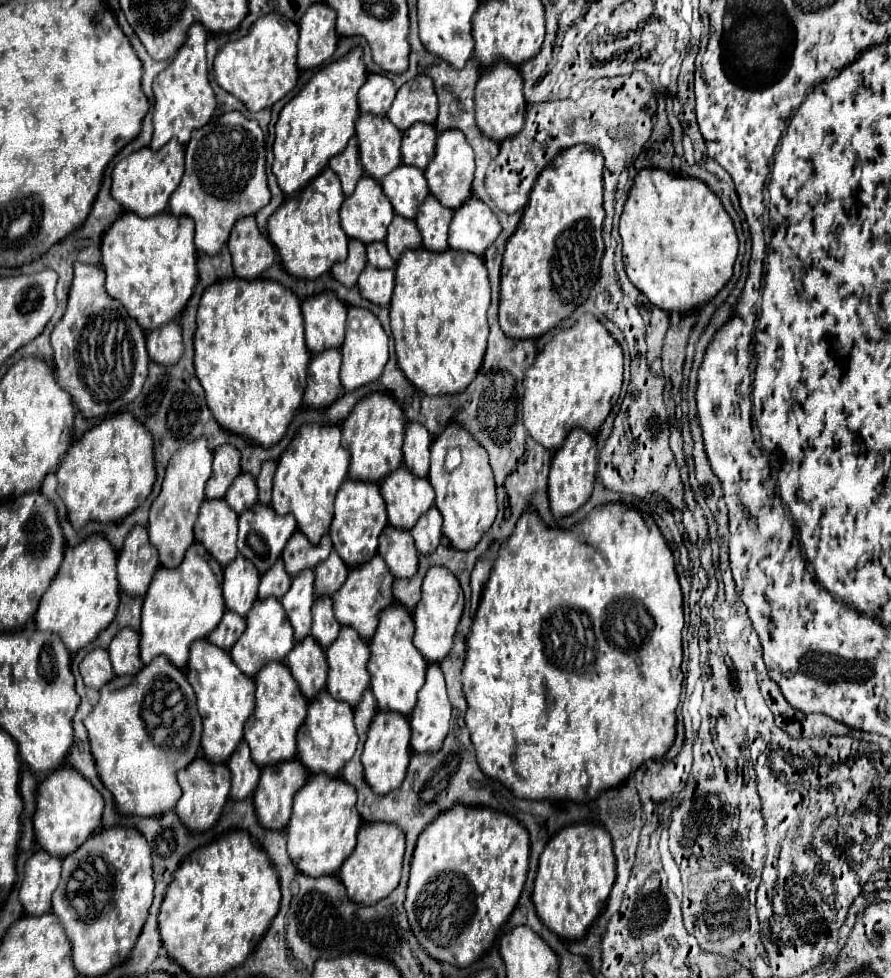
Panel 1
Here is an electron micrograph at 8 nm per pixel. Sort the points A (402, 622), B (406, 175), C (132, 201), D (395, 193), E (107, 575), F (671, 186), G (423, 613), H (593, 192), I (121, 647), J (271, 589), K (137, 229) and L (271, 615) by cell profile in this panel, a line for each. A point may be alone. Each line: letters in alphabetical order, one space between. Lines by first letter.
A
B D
C
E
F
G
H
I
J
K
L

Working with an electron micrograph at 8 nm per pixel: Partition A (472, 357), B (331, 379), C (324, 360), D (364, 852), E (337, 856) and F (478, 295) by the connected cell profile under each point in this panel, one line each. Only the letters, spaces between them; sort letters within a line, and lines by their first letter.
A F
B C
D
E

